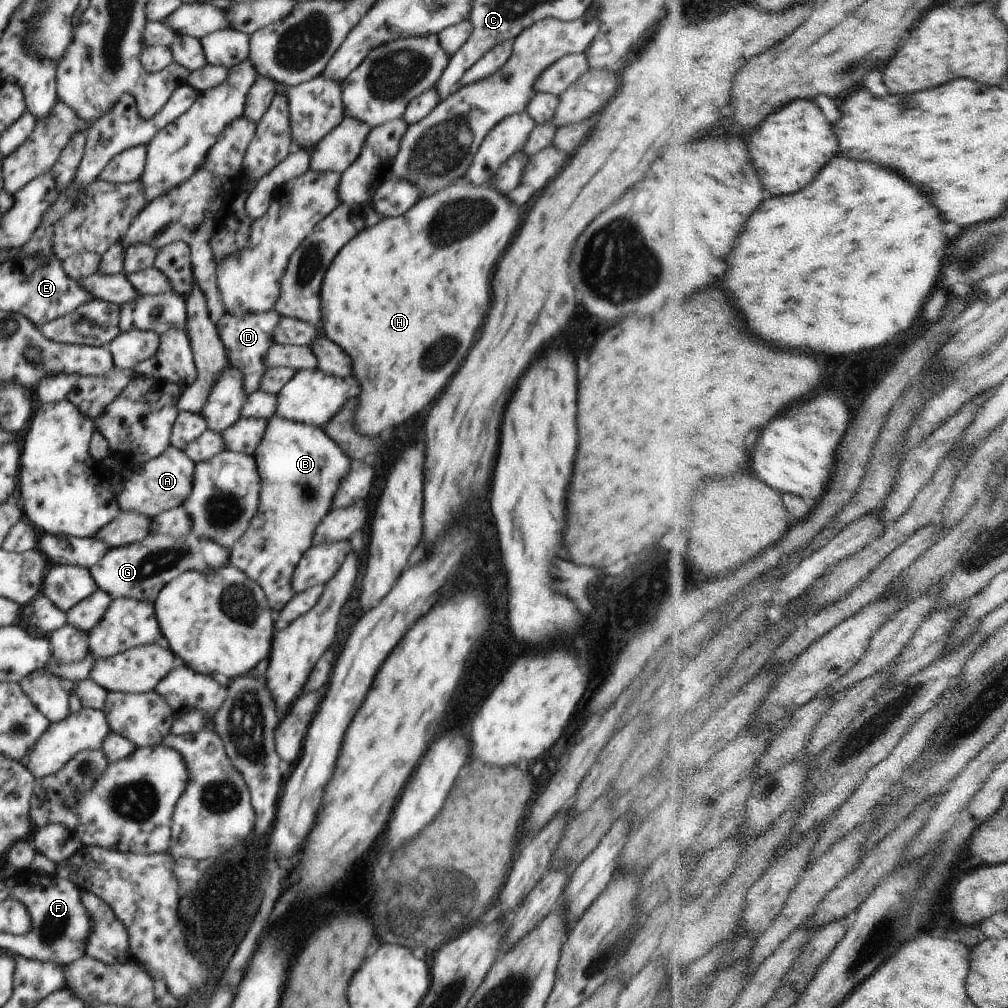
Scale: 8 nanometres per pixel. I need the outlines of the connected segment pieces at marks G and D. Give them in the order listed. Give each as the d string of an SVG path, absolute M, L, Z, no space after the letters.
M188 532L183 536L150 534L139 542L108 550L89 572L98 589L108 592L112 599L134 598L155 602L164 586L178 578L182 572L206 573L229 564L231 550L218 546L216 542Z
M276 310L262 312L260 314L244 314L244 316L232 316L232 314L224 314L218 320L218 336L226 348L226 356L228 356L228 365L230 368L240 370L242 374L242 390L244 394L253 394L260 388L260 380L264 376L264 372L268 370L266 364L262 363L264 354L268 352L270 346L274 346L274 328L278 324L280 314Z

